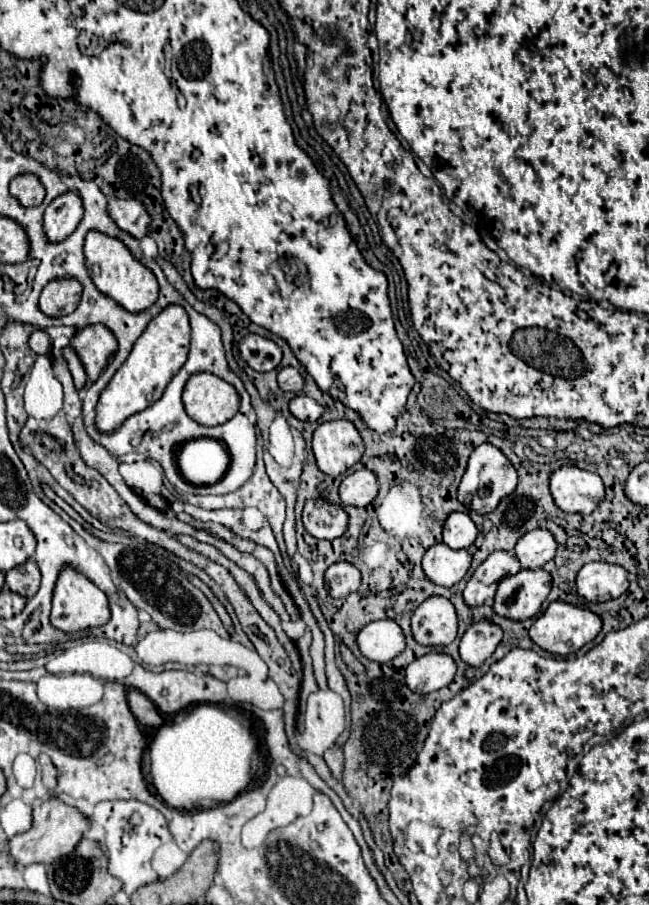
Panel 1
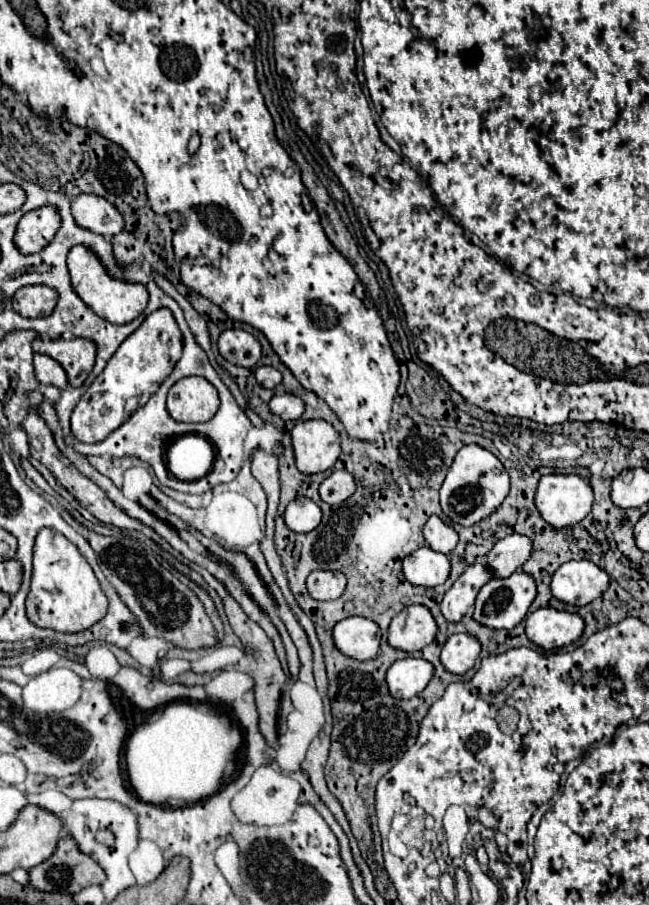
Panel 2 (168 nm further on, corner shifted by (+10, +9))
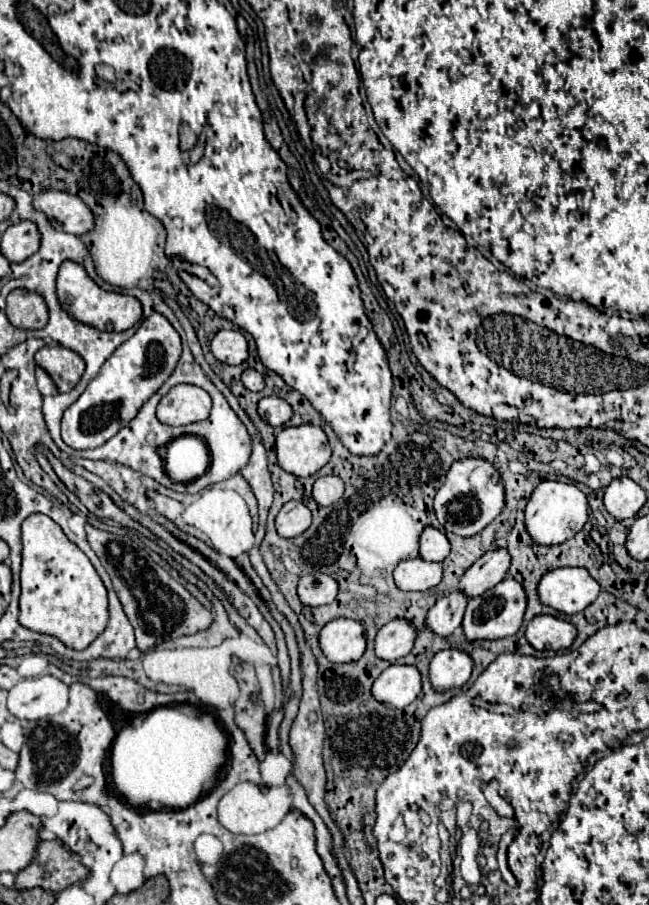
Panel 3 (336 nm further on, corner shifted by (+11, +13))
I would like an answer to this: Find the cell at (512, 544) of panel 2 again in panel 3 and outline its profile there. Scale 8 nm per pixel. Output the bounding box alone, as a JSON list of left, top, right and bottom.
[458,550,510,598]

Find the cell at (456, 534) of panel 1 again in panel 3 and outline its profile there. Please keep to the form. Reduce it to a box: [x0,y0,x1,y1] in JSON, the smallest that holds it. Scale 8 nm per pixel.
[420,526,450,562]

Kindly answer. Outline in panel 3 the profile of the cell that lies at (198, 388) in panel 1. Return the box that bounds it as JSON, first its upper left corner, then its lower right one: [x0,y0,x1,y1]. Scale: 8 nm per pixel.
[156,386,212,426]

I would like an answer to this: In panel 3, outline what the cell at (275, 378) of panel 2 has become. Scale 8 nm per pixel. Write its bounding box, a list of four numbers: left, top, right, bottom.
[240,368,264,392]

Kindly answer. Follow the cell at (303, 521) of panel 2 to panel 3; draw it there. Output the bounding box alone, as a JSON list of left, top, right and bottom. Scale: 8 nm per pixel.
[276,502,312,538]

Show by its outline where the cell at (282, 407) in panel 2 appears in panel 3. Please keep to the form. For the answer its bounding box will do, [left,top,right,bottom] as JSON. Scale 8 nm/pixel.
[258,396,292,426]

